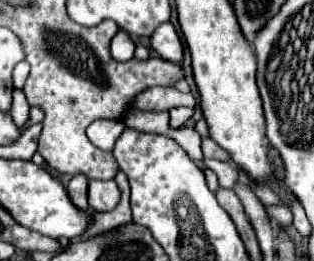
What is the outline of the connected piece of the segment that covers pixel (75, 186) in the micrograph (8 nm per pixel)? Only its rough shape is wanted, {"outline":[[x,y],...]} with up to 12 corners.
{"outline":[[84,174],[72,176],[68,184],[70,200],[78,208],[88,208]]}

